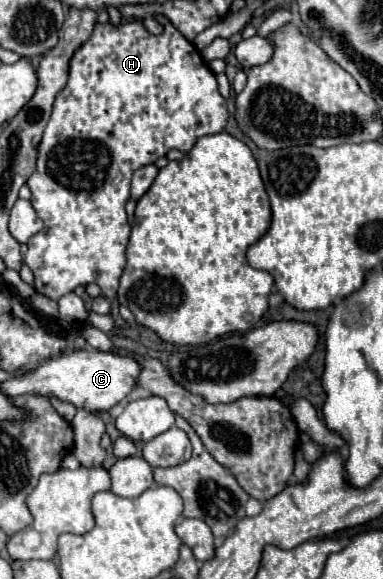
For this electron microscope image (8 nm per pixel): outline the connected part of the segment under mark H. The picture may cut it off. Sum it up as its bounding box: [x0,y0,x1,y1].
[24,19,226,301]

